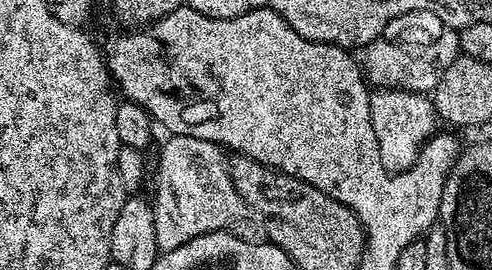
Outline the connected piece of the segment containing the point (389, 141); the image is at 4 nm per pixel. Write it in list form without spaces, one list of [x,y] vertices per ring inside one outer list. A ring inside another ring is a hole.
[[[382,87],[370,94],[369,104],[371,129],[375,129],[375,141],[379,141],[379,157],[385,168],[396,173],[414,167],[425,142],[433,138],[439,127],[432,98],[429,95],[417,95],[414,91],[396,91],[394,87]]]

